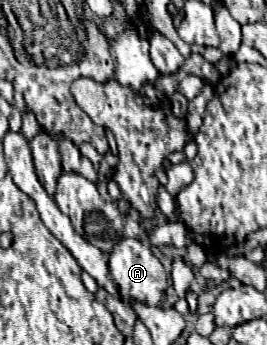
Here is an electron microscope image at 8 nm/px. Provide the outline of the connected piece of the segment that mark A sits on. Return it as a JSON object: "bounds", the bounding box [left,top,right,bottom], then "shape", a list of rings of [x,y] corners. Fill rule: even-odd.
{"bounds":[110,239,168,305],"shape":[[[122,239],[116,243],[116,247],[110,253],[110,275],[116,281],[120,295],[130,297],[134,301],[142,301],[148,305],[160,305],[164,291],[168,289],[168,275],[158,261],[158,257],[152,253],[150,245],[138,241],[138,239]]]}

